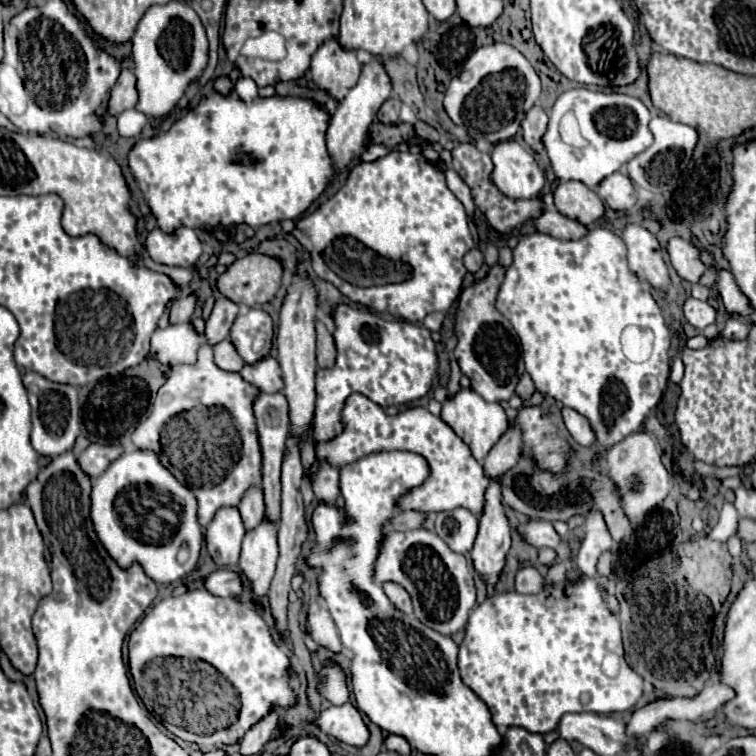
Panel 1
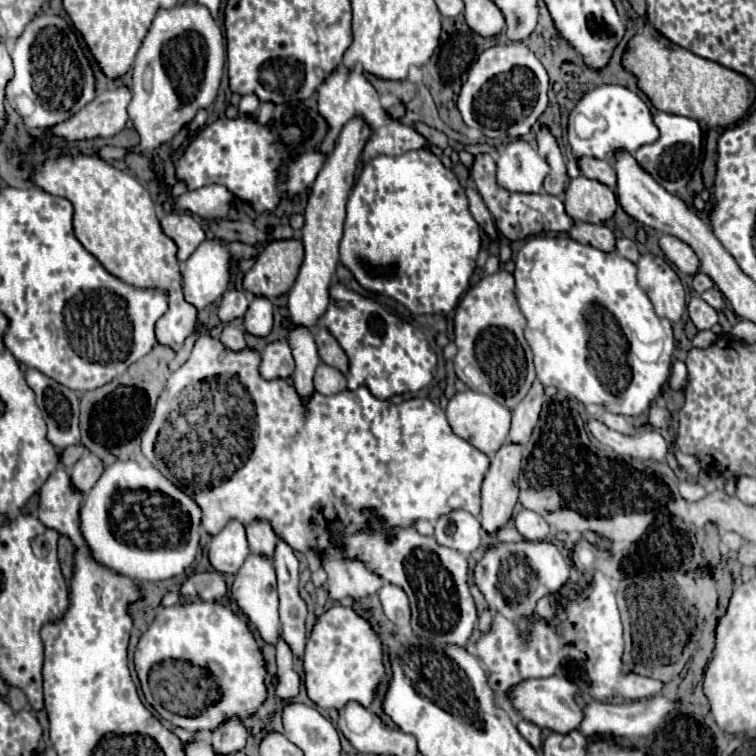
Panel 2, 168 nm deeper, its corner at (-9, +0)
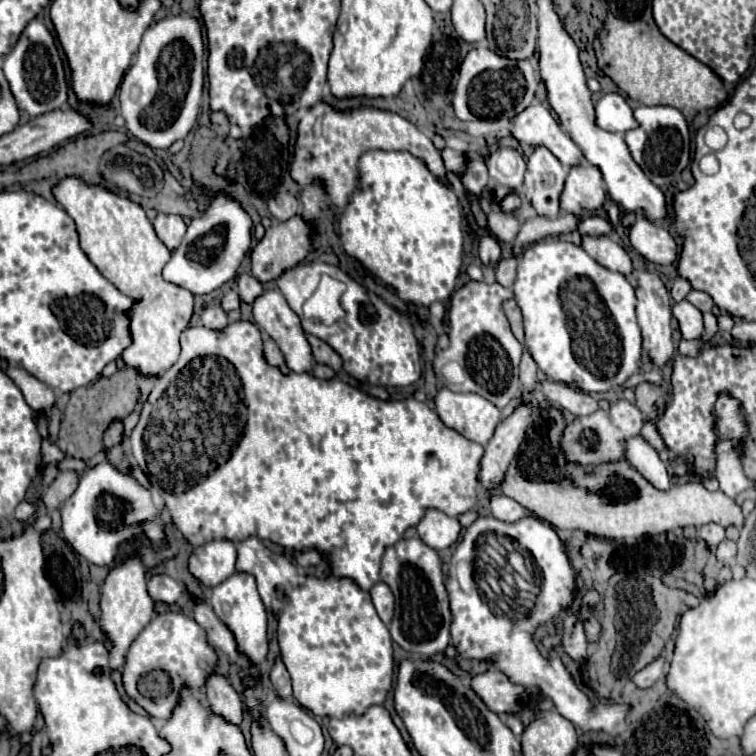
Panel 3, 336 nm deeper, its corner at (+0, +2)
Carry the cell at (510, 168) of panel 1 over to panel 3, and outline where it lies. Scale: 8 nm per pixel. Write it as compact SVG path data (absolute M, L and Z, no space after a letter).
M500 147L490 155L488 173L496 183L504 187L520 189L524 185L524 171L526 171L526 161L522 153L514 147Z

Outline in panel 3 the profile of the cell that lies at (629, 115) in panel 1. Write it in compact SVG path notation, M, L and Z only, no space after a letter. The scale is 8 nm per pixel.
M602 93L602 97L594 103L596 125L606 131L626 133L628 129L636 129L638 121L626 99L618 93Z

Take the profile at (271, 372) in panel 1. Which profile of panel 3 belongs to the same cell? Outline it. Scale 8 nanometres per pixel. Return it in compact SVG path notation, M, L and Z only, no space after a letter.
M264 337L264 359L266 359L272 367L280 367L280 365L284 363L282 351L278 349L278 345L276 345L270 337Z

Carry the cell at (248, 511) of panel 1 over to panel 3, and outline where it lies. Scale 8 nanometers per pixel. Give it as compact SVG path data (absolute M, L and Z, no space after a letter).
M248 537L238 543L236 569L256 577L258 593L266 609L272 609L278 617L280 655L292 677L294 699L304 709L318 717L344 717L350 713L362 715L370 705L380 705L386 699L394 675L392 639L386 625L376 617L368 591L362 591L350 579L318 579L300 575L292 561L272 555L272 551L256 537Z

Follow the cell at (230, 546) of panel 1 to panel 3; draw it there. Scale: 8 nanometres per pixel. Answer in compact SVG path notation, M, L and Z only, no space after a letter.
M214 539L190 555L190 573L206 587L214 587L236 571L236 547L228 539Z

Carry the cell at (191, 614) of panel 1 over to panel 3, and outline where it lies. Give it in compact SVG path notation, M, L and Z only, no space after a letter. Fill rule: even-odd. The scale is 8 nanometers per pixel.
M178 611L156 615L150 621L150 625L146 625L144 631L132 641L125 658L122 681L124 681L126 693L130 695L132 701L138 703L142 709L146 709L152 717L160 721L168 721L168 717L172 717L172 709L180 703L182 687L190 687L192 695L196 695L196 691L198 693L204 691L204 681L208 681L208 675L214 673L218 665L218 653L208 643L208 635L204 633L204 629L196 623L194 617L178 613ZM152 669L164 669L172 677L172 693L160 701L152 701L152 699L141 701L144 697L137 689L138 681L141 675Z

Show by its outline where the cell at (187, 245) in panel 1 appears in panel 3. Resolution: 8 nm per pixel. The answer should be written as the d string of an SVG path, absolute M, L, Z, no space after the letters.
M158 213L158 217L154 219L154 229L156 229L156 235L160 237L160 241L164 241L164 245L170 251L174 251L176 245L180 245L180 241L184 239L186 221L180 215Z

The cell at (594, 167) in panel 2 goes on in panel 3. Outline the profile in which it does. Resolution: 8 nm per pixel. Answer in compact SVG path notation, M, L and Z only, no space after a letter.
M530 105L514 117L514 137L532 147L548 147L562 165L576 167L584 163L580 147L560 129L550 111L542 105Z

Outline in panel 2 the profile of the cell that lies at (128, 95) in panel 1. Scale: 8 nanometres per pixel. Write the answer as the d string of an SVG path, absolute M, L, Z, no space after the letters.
M117 87L113 91L105 91L97 95L91 103L87 103L73 117L43 129L47 135L61 137L65 141L81 141L95 137L113 137L127 123L127 105L131 99L131 91L127 87Z

